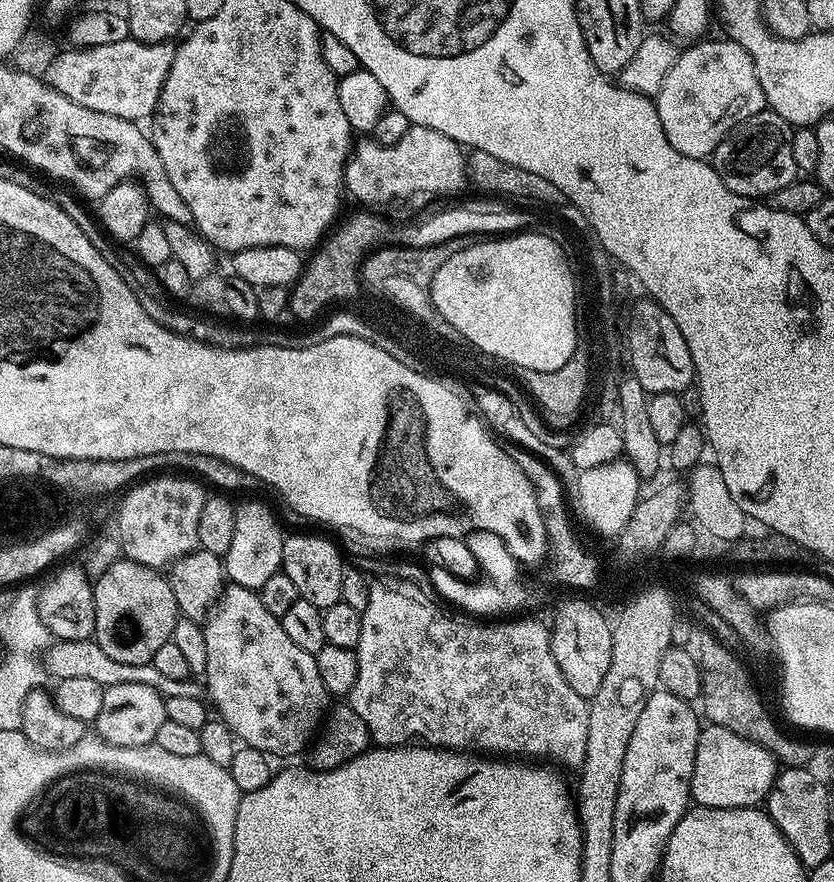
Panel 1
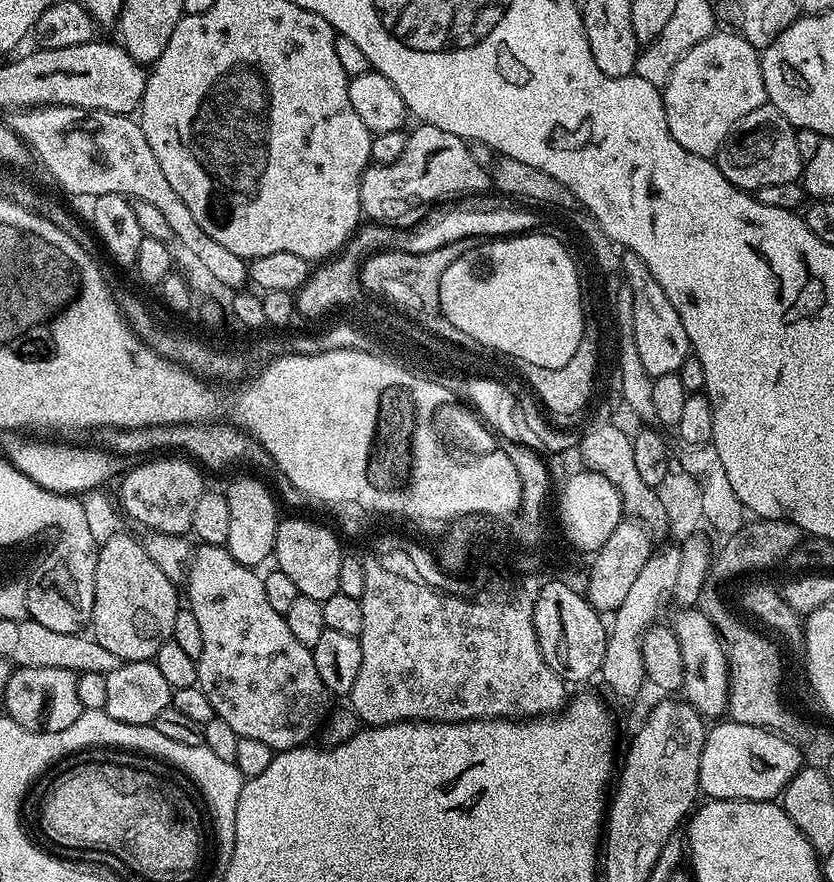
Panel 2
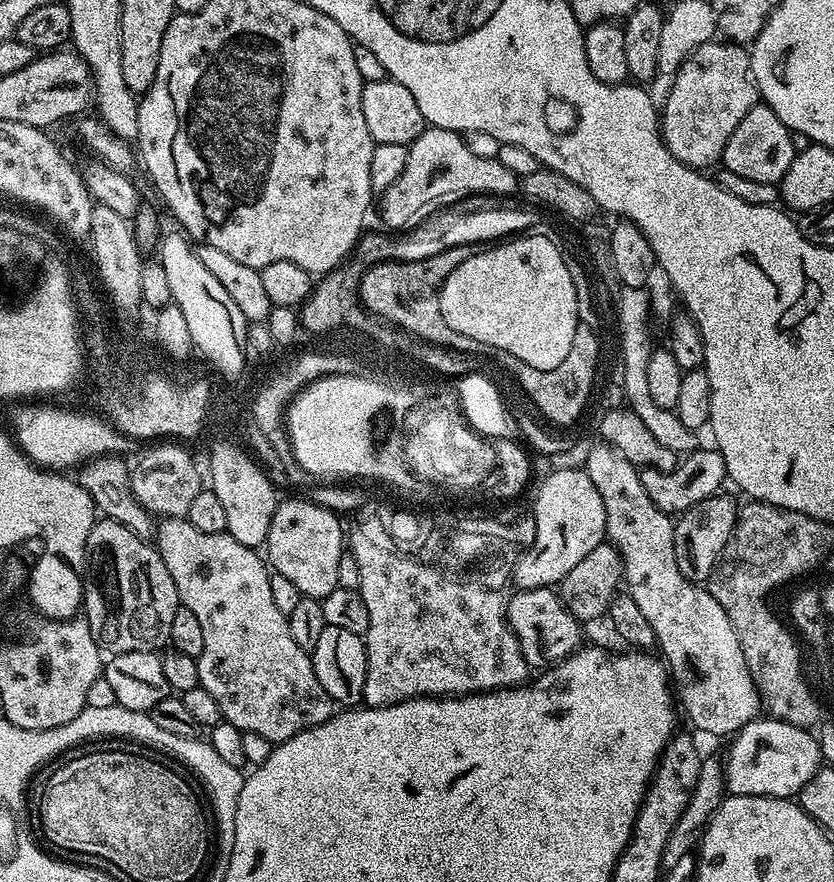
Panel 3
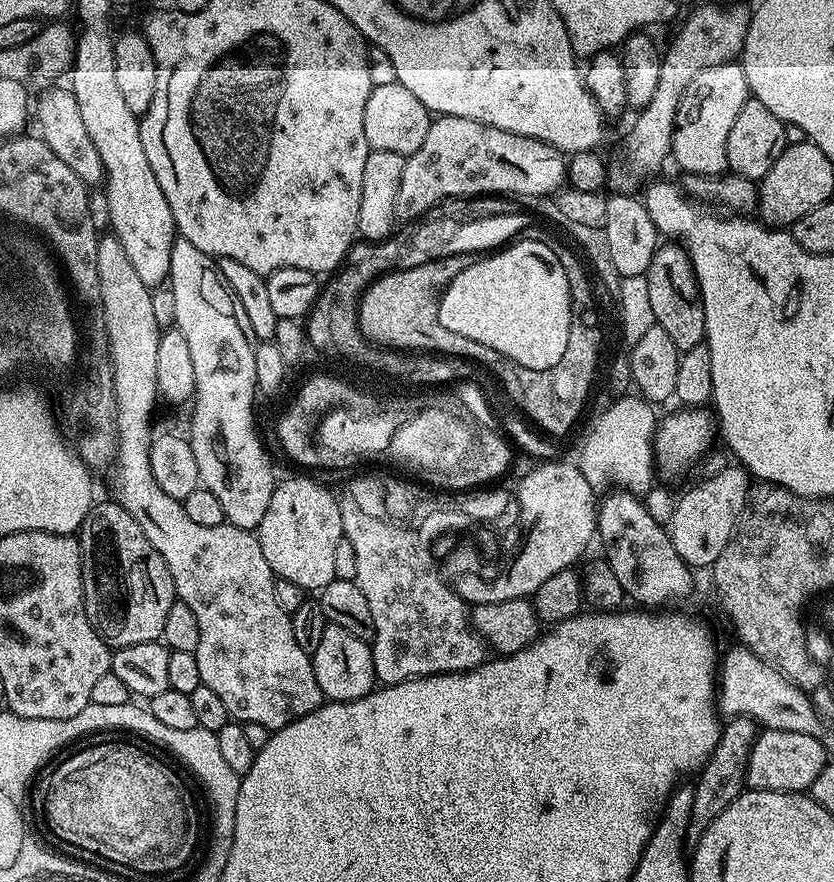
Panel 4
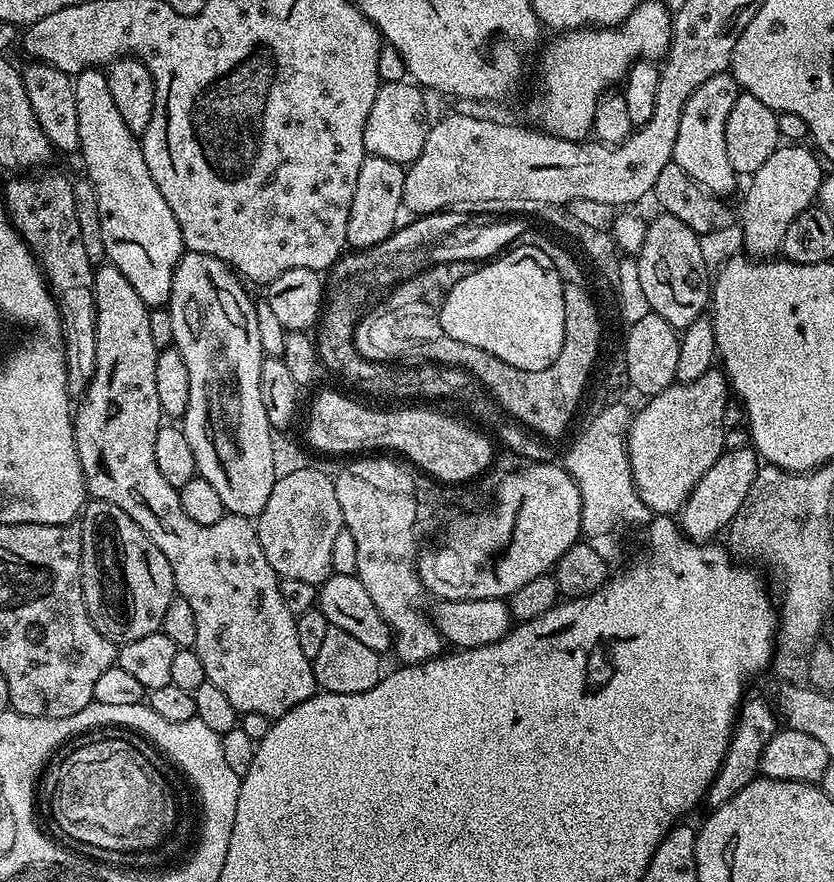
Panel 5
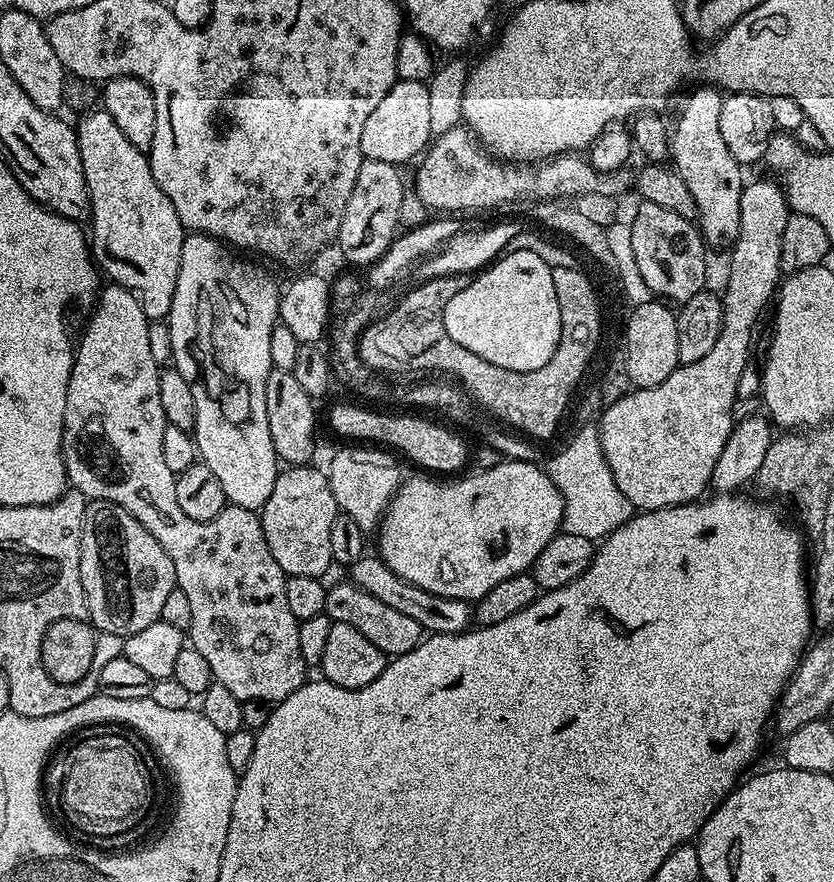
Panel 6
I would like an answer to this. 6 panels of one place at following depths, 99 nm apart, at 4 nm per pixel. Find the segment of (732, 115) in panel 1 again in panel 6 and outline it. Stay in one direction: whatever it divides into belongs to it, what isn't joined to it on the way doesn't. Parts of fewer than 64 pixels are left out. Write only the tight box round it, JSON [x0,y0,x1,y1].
[670,86,746,246]

